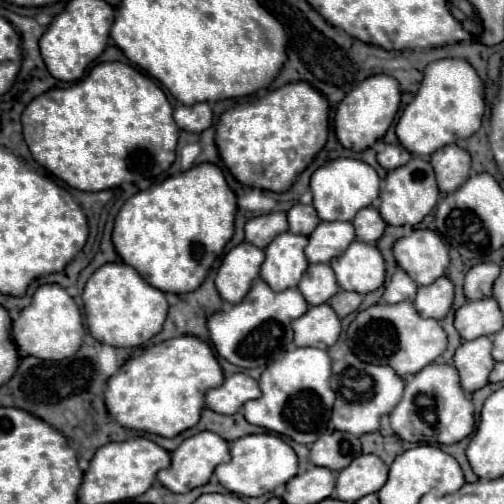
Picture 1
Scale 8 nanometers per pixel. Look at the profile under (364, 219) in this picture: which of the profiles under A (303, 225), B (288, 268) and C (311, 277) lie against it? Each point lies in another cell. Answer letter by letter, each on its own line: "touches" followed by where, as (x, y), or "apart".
A: apart
B: apart
C: apart

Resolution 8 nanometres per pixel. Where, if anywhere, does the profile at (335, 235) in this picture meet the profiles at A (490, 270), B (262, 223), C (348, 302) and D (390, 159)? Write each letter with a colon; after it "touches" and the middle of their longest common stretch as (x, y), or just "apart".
A: apart
B: apart
C: apart
D: apart

